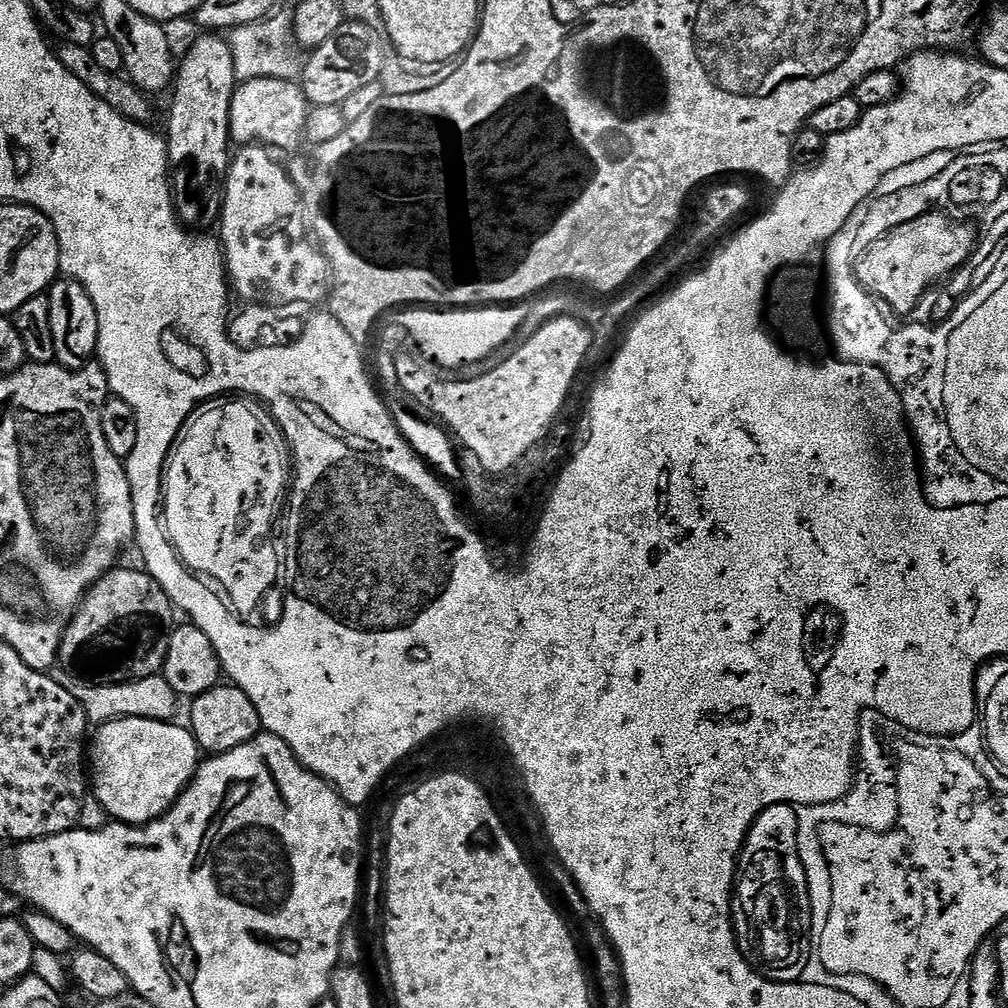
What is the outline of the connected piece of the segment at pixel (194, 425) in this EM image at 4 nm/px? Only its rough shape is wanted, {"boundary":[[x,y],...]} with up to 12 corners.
{"boundary":[[210,399],[168,453],[162,523],[233,612],[276,576],[272,421]]}

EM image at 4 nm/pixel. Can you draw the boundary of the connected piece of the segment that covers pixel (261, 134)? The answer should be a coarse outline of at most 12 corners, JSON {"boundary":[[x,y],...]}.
{"boundary":[[291,79],[237,83],[228,135],[296,148],[310,105]]}

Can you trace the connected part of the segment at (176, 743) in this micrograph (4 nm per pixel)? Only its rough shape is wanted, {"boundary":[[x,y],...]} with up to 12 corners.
{"boundary":[[150,718],[101,724],[90,792],[113,821],[158,819],[192,781],[191,731]]}

